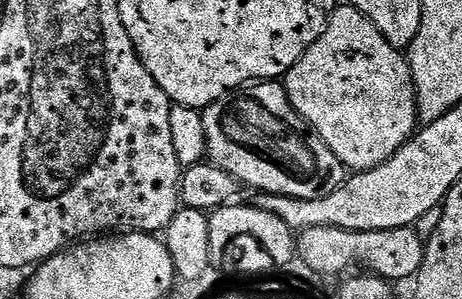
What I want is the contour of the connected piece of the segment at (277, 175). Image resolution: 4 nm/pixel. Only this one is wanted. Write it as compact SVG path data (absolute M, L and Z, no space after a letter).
M274 80L252 82L226 96L214 100L203 112L207 155L210 163L225 170L240 185L255 188L256 193L268 192L293 198L317 198L337 190L346 181L349 169L343 165L341 158L321 142L321 138L293 110L287 97L287 89Z

